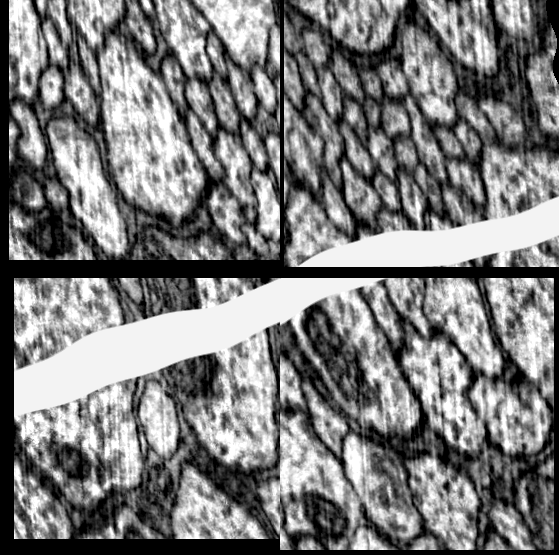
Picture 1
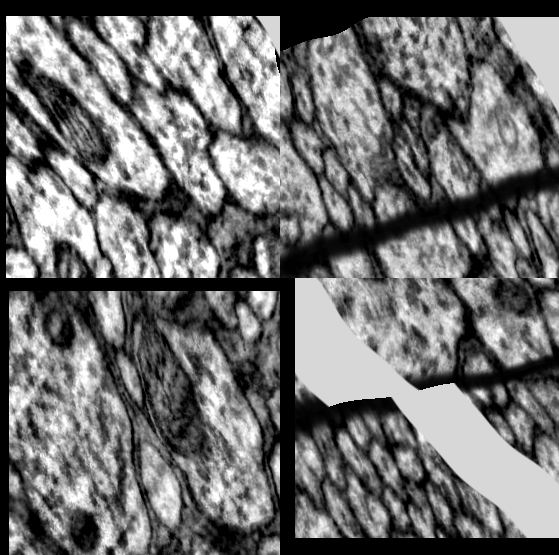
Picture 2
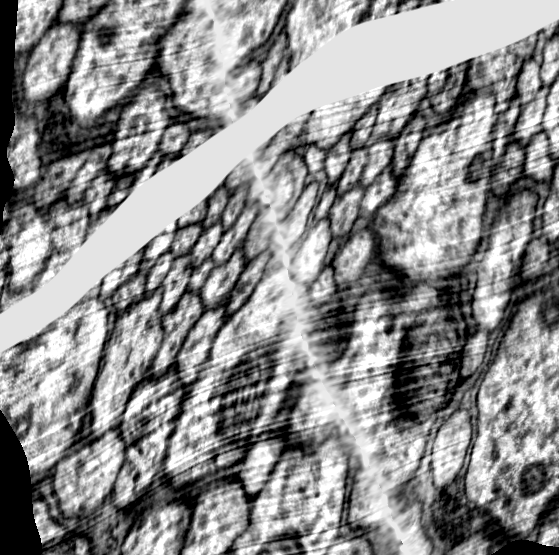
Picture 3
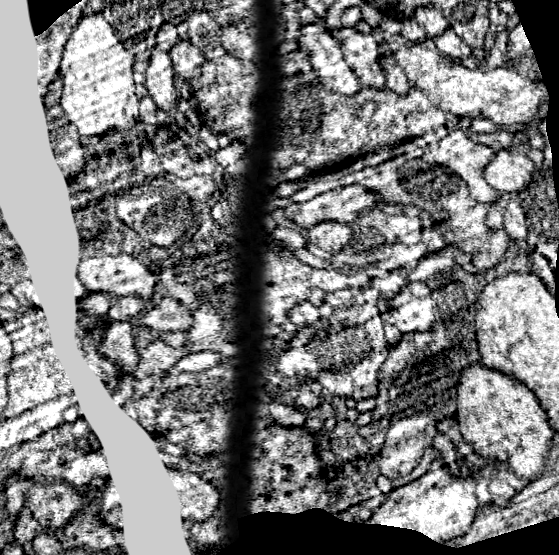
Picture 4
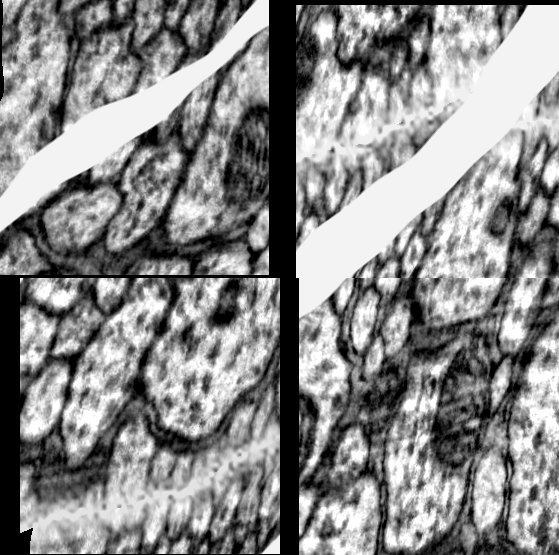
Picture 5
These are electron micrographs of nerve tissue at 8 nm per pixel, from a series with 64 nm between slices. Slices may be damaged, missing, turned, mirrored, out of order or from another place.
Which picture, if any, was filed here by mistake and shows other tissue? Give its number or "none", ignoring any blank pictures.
4

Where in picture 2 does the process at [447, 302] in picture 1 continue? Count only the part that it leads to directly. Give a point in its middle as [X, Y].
[182, 55]

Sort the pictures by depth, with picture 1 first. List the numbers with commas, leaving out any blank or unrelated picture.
1, 2, 3, 5

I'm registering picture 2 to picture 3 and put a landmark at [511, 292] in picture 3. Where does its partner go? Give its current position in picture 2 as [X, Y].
[90, 310]

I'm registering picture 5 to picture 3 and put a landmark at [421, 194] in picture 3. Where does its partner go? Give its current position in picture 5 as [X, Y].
[452, 245]

